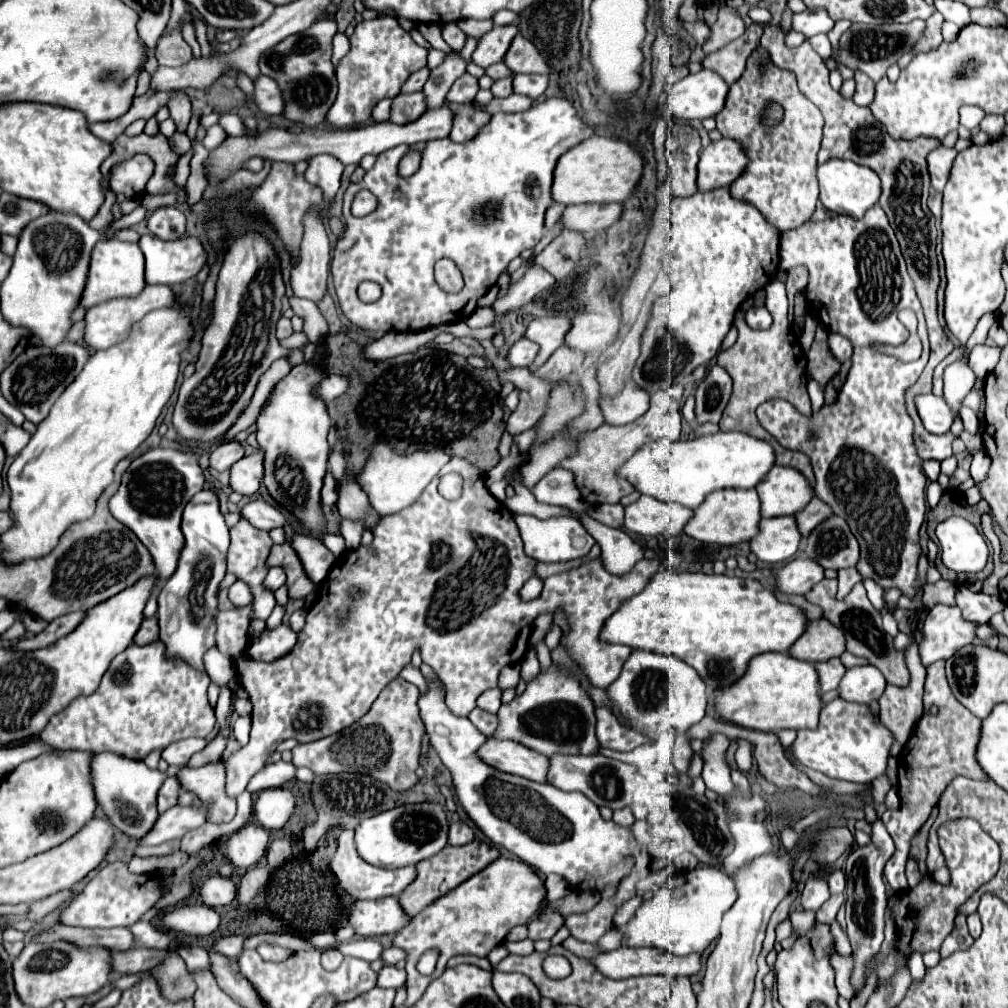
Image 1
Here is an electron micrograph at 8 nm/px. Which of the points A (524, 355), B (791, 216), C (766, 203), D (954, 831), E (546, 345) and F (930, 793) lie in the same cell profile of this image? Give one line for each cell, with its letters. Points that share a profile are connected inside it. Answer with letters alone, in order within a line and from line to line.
A
B C
D
E
F

